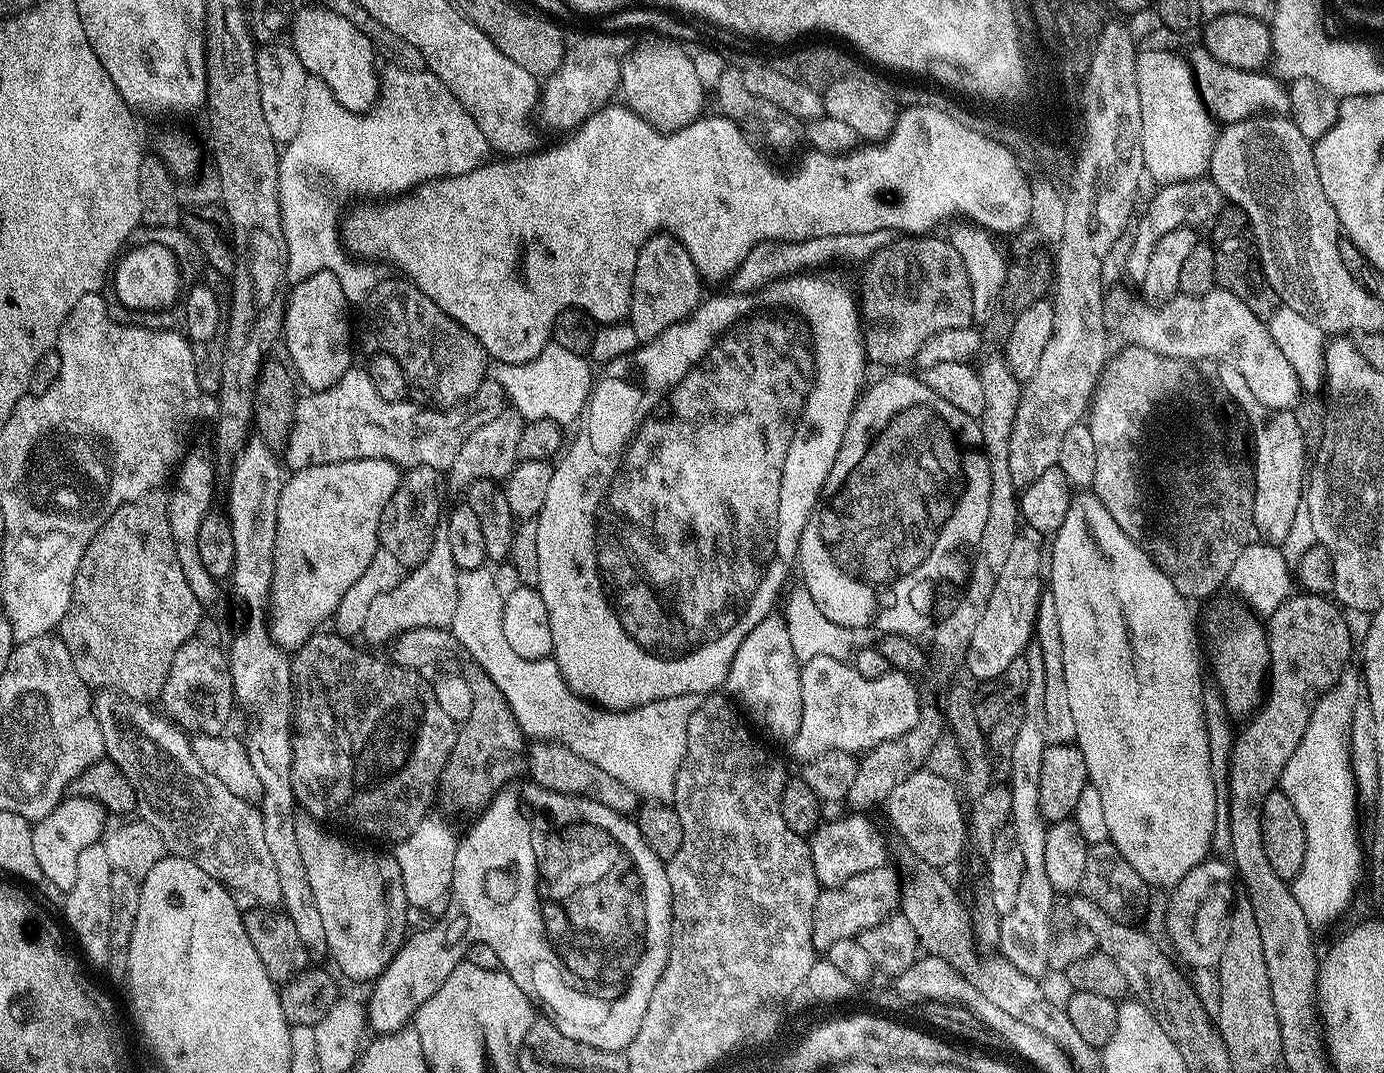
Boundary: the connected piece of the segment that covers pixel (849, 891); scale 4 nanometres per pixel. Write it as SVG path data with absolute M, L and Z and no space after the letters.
M883 864L878 870L866 870L866 874L854 874L854 878L846 878L838 886L821 891L814 906L812 919L812 946L817 953L824 954L834 942L842 942L842 938L856 938L860 933L878 926L878 922L888 919L899 909L900 885L902 876Z

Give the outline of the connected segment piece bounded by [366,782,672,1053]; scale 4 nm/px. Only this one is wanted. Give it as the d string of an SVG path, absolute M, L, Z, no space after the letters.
M528 782L528 785L521 790L520 796L524 800L519 800L518 797L512 793L512 790L505 790L497 792L495 798L488 804L487 808L479 815L478 824L475 826L472 834L466 842L462 842L456 852L456 870L455 876L452 880L452 887L450 891L450 901L452 900L452 917L449 918L448 924L444 924L441 928L434 928L430 932L424 932L421 936L415 934L409 935L404 941L404 945L398 950L398 954L390 962L387 970L377 979L372 985L372 997L366 1000L367 1007L367 1027L373 1033L383 1034L398 1031L405 1027L415 1017L416 1011L422 1006L422 1002L426 1002L426 998L430 998L434 994L434 990L438 990L438 986L442 986L442 982L446 982L446 978L450 978L450 974L459 964L465 963L464 956L473 951L477 946L485 948L492 948L494 954L498 954L500 965L503 971L508 973L510 978L514 978L514 982L518 982L518 986L526 995L528 995L537 1005L540 1004L544 1008L549 1008L551 1013L550 1019L553 1024L558 1026L558 1030L562 1030L562 1034L566 1034L566 1038L574 1038L578 1042L586 1042L586 1046L594 1046L598 1050L610 1050L611 1052L623 1053L630 1042L634 1042L634 1034L638 1034L638 1026L642 1026L642 1018L646 1018L646 1006L650 1006L650 996L654 994L654 986L658 986L658 978L662 978L662 970L668 961L668 951L672 945L672 891L670 890L670 882L668 881L668 870L665 861L658 858L658 854L654 854L654 850L650 850L650 846L646 846L646 842L640 833L639 823L633 822L627 816L619 816L614 810L610 810L606 806L602 806L593 800L587 800L584 796L563 796L557 792L552 792L548 788L542 788L535 782Z

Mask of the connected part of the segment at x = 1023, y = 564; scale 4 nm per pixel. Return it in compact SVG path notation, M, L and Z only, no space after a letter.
M1022 534L1014 542L1002 574L998 574L994 594L990 594L990 603L986 605L978 626L974 626L974 638L970 638L966 665L968 664L968 672L976 682L998 678L998 674L1002 674L1002 670L1006 670L1010 662L1021 659L1027 653L1028 645L1033 643L1042 591L1040 592L1040 548L1031 538L1033 539L1031 535Z

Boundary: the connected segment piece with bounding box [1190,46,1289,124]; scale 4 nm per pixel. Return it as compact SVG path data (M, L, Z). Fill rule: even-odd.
M1196 46L1193 50L1190 64L1197 77L1208 75L1204 84L1202 80L1198 91L1200 99L1217 121L1229 124L1249 118L1280 118L1289 111L1285 81L1267 71L1243 72L1241 68L1228 68L1217 62L1202 46Z

